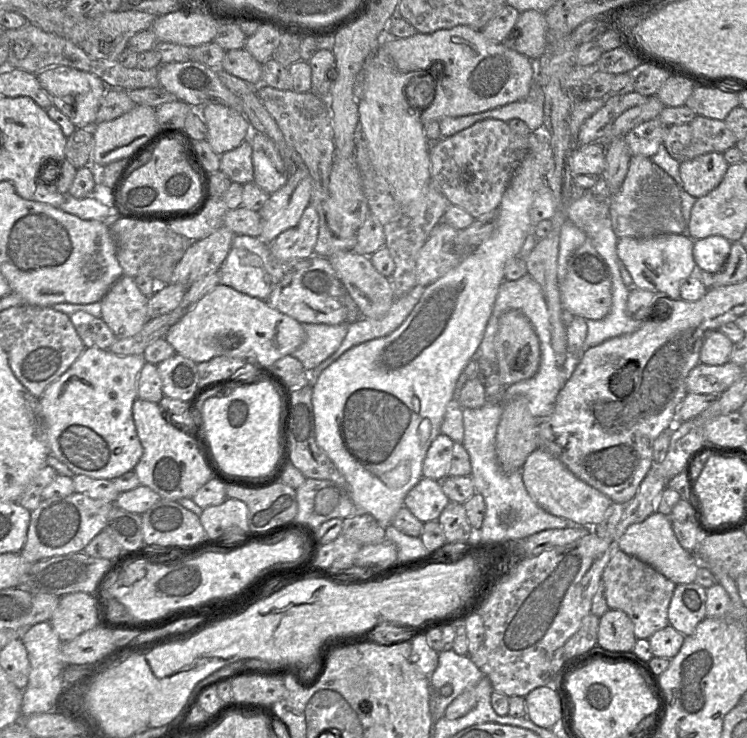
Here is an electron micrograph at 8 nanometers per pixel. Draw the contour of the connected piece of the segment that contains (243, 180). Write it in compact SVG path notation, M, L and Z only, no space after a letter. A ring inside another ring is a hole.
M245 140L236 148L221 154L220 170L232 182L238 182L244 185L254 181L252 144Z

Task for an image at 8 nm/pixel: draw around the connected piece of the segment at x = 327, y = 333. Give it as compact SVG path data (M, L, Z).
M301 324L305 339L292 355L302 363L305 371L311 371L337 351L347 335L348 324Z

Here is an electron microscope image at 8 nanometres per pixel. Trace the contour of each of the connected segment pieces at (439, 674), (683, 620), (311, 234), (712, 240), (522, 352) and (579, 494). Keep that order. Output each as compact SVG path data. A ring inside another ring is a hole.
M453 650L441 651L438 655L438 666L427 676L433 689L440 689L451 684L453 691L462 694L465 690L475 688L484 674L474 664L470 656L458 655Z
M695 582L676 584L668 607L669 624L689 636L705 617L706 588Z
M309 204L299 222L277 236L270 244L274 257L283 262L300 262L314 255L319 232L319 215Z
M714 235L694 241L693 258L697 269L711 274L718 273L724 266L731 249L726 238Z
M509 310L501 315L495 337L498 375L505 386L533 377L540 365L539 338L527 317L518 310Z
M538 448L522 466L524 486L534 502L546 512L567 519L572 525L594 527L604 518L612 501L576 477L558 458Z

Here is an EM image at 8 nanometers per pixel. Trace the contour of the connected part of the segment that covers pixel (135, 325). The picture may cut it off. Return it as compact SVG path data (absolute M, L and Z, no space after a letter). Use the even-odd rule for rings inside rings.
M123 275L101 300L101 318L116 339L125 339L139 333L149 321L149 297L142 294L134 278Z

